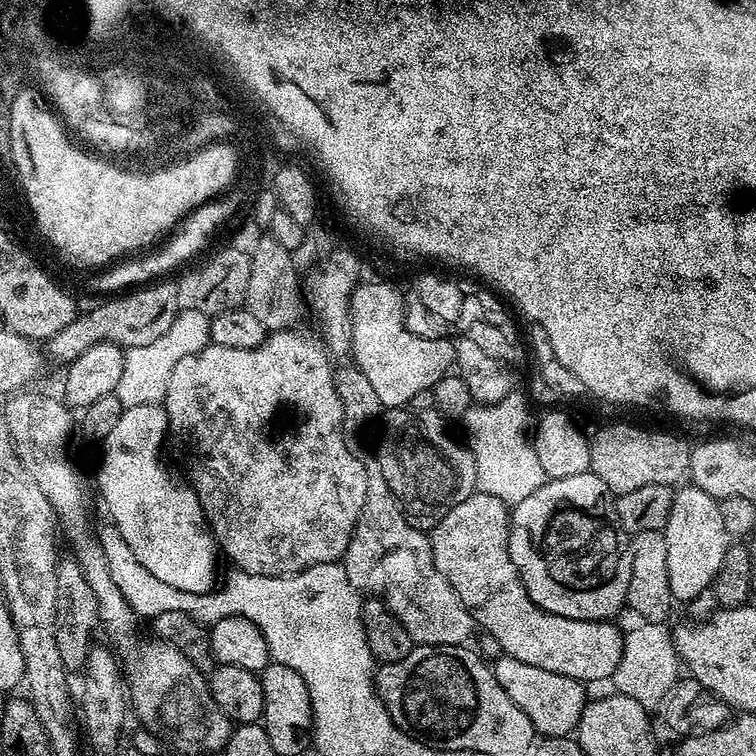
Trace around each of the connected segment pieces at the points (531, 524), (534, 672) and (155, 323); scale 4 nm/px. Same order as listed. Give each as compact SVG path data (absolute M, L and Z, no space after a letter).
M591 470L583 472L582 474L574 474L570 478L548 480L541 488L534 490L534 494L530 494L530 498L522 498L522 502L515 504L510 512L508 549L510 550L510 558L514 562L514 566L522 578L526 590L530 594L530 598L542 610L546 610L550 614L558 614L562 618L607 621L616 618L612 616L618 615L620 611L625 611L628 603L628 591L630 590L630 550L632 549L630 536L629 533L621 528L618 522L614 493L606 486L606 482L602 482L602 478L595 476Z
M505 655L495 661L494 671L498 686L502 686L506 694L510 694L514 706L518 706L518 710L522 710L522 714L530 718L541 737L575 733L586 703L585 685L581 681L554 674L550 670L542 670L538 666L530 666L530 662L520 662L518 658Z
M152 282L147 286L137 287L135 290L125 291L123 294L113 295L105 304L100 304L97 308L92 308L89 312L81 311L75 320L69 322L62 330L58 330L58 334L54 334L46 342L46 352L53 356L56 360L61 360L64 366L72 363L78 358L78 354L86 354L86 350L90 350L90 346L95 344L117 344L122 349L130 349L132 347L147 346L150 342L157 341L162 334L166 334L166 330L170 329L171 323L174 322L176 315L180 312L181 307L178 302L178 294L176 293L176 284L160 284L164 282Z

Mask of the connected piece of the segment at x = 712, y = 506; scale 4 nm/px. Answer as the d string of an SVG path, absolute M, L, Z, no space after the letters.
M695 486L681 487L672 497L670 518L663 528L666 538L666 570L670 574L673 601L687 602L713 587L730 545L722 522L721 501Z

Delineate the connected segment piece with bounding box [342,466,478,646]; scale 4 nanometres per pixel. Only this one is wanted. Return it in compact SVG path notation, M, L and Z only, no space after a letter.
M369 467L366 502L342 561L348 583L361 594L383 600L416 644L467 645L472 631L477 631L476 620L437 570L431 539L425 533L423 536L407 518L380 469Z

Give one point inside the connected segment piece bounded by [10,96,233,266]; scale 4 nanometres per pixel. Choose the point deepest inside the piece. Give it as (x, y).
(96, 215)

